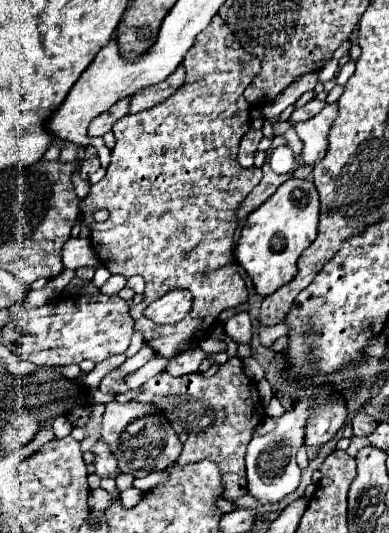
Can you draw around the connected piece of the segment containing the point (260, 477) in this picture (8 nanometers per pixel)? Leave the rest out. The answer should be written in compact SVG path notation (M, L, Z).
M300 397L286 409L282 417L264 417L256 427L254 439L246 449L246 473L248 473L248 491L258 501L276 503L284 495L292 493L300 485L300 467L296 463L296 453L304 445L304 427L308 421L308 411L314 405L314 397Z

